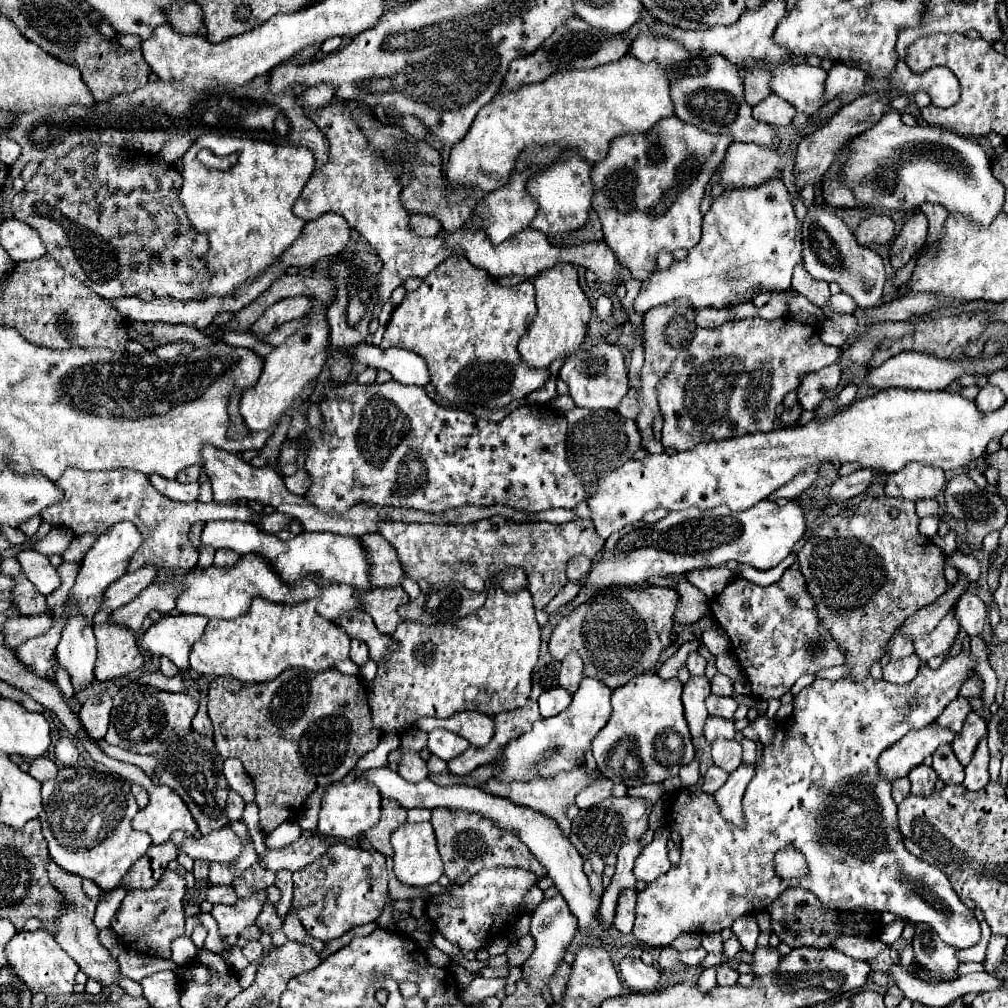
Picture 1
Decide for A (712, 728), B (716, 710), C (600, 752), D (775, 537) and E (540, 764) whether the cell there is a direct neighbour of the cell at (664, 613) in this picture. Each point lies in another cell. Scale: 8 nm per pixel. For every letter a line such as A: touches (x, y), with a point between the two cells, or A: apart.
A: apart
B: apart
C: touches (628, 681)
D: touches (621, 586)
E: touches (599, 680)

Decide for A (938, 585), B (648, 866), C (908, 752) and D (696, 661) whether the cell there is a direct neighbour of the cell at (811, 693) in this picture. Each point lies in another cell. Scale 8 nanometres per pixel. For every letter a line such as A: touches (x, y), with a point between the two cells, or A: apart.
A: touches (856, 679)
B: touches (660, 875)
C: touches (893, 744)
D: apart

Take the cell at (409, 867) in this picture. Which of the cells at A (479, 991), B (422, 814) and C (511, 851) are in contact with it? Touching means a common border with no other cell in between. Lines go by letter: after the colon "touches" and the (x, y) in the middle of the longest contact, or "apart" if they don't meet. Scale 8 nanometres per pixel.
A: apart
B: touches (417, 822)
C: touches (437, 846)

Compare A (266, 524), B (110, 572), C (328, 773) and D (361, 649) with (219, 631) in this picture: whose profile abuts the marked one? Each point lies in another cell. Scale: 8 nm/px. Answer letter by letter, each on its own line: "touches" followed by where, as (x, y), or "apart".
A: apart
B: apart
C: touches (273, 678)
D: touches (350, 649)

